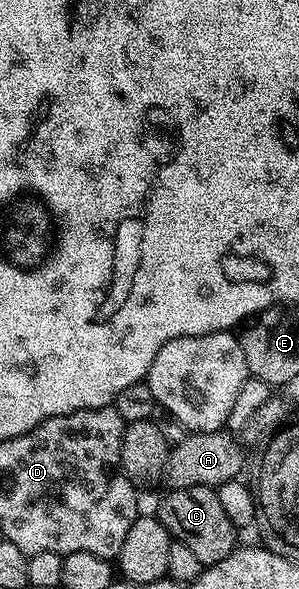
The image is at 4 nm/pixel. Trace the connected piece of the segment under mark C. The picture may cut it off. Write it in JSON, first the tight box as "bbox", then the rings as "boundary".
{"bbox":[158,485,238,566],"boundary":[[[211,485],[202,487],[186,487],[185,489],[168,489],[164,502],[160,505],[158,516],[166,531],[175,540],[186,543],[190,551],[204,566],[217,565],[238,548],[238,531],[234,523],[226,515],[222,503],[218,503],[218,495]]]}

